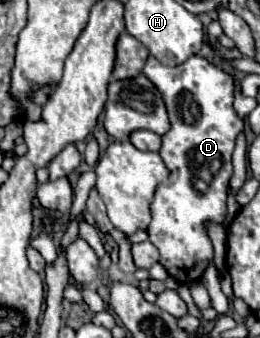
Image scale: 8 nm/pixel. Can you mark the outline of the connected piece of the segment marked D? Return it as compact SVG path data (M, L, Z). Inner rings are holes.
M153 55L147 57L143 73L149 81L161 91L163 101L167 105L171 129L163 135L163 145L159 149L161 159L169 169L169 177L157 187L155 197L151 201L151 223L147 227L149 241L159 249L159 263L167 269L167 273L179 283L199 281L207 263L213 257L213 245L207 237L205 221L223 221L227 213L227 185L233 175L231 153L235 147L235 137L243 129L243 121L233 111L233 97L235 97L235 81L233 75L225 73L223 69L211 65L207 59L193 55L185 63L177 67L161 65Z

